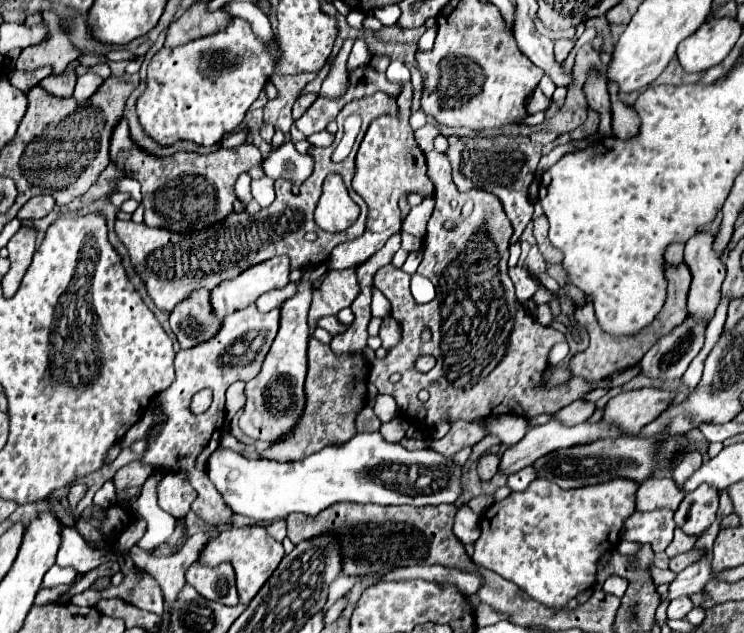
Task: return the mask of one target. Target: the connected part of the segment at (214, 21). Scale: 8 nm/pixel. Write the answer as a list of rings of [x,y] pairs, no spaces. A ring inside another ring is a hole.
[[[207,2],[193,4],[177,22],[171,22],[164,46],[174,48],[189,40],[195,40],[195,38],[201,38],[207,34],[215,34],[221,28],[225,28],[225,24],[229,20],[231,20],[231,16],[225,14],[223,10],[207,12]]]

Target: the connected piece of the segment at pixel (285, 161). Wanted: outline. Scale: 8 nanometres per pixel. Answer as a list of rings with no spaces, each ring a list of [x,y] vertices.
[[[291,142],[279,146],[277,150],[271,150],[271,154],[263,160],[263,170],[271,178],[289,178],[293,180],[293,188],[301,186],[311,172],[313,172],[313,160],[307,154],[299,154]]]

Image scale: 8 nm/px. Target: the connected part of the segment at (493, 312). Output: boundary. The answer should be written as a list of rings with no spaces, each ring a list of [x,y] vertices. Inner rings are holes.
[[[435,150],[429,152],[427,168],[429,178],[437,188],[437,206],[427,222],[423,246],[425,258],[417,268],[417,274],[427,276],[435,284],[437,296],[427,304],[417,304],[409,290],[411,276],[391,264],[379,268],[373,278],[375,288],[391,302],[391,316],[401,324],[401,342],[393,346],[385,358],[375,358],[369,382],[377,386],[379,394],[395,398],[403,418],[415,420],[425,428],[433,428],[437,422],[471,422],[475,418],[501,414],[555,414],[571,402],[583,400],[595,388],[621,386],[639,374],[641,366],[633,364],[627,370],[597,382],[573,378],[555,388],[547,388],[543,384],[543,372],[547,370],[549,352],[557,342],[565,340],[565,336],[551,326],[541,326],[515,298],[515,288],[507,274],[509,238],[513,228],[509,226],[501,200],[485,190],[459,192],[453,186],[451,164],[445,154]],[[467,198],[473,198],[475,208],[469,218],[461,218],[461,206]],[[451,200],[457,200],[459,208],[451,208]],[[445,220],[455,220],[459,228],[447,232],[443,228]],[[425,328],[431,330],[429,342],[421,342],[421,330]],[[425,354],[435,356],[435,360],[439,360],[439,368],[421,374],[415,368],[415,360]],[[393,374],[399,374],[397,382],[391,380]],[[421,390],[431,394],[427,402],[419,402],[417,392]]]

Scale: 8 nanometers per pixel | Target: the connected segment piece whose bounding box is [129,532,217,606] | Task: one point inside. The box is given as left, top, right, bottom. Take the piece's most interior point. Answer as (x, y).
(169, 570)

